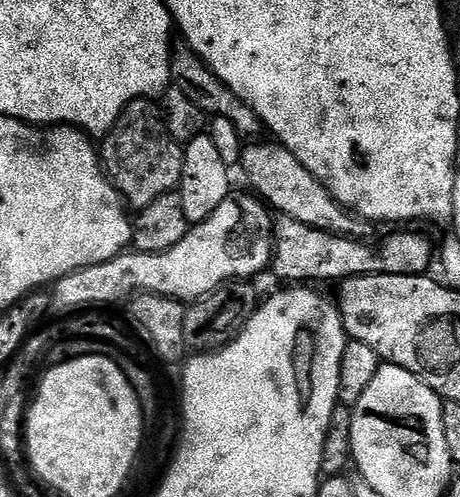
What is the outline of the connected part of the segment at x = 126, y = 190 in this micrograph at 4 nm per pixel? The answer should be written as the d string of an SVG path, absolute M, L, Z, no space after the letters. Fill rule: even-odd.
M152 99L132 100L115 122L113 129L104 136L99 144L99 163L101 167L105 169L106 176L108 176L114 188L117 189L117 195L133 210L151 206L151 202L155 198L170 195L180 185L184 157L185 153L182 145L174 140L171 133L166 130L163 113Z

